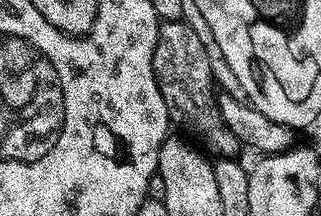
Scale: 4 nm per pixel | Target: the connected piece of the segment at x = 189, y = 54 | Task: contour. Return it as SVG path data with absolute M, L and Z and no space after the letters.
M168 21L159 28L154 70L160 95L164 95L171 122L177 128L179 125L180 128L187 129L191 138L199 137L206 144L205 152L215 158L234 159L239 156L238 152L243 152L242 142L236 139L236 135L232 135L224 121L222 109L218 106L219 94L216 92L211 64L208 63L204 45L185 21Z

